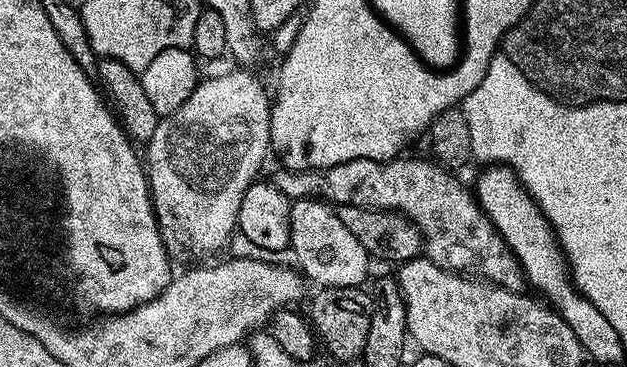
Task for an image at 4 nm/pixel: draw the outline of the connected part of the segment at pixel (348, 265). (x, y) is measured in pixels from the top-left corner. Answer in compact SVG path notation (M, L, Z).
M308 197L312 199L300 199L300 200L293 200L291 202L292 207L291 211L288 214L290 217L290 235L291 241L289 243L290 251L293 251L298 264L297 268L303 273L304 277L312 284L312 282L316 283L315 286L319 288L352 288L352 287L360 287L364 285L364 281L368 275L368 271L370 269L370 265L372 265L372 258L371 255L368 253L366 249L363 248L361 244L359 244L358 240L355 238L354 233L347 229L346 225L344 225L340 219L339 212L335 210L335 208L328 204L325 200L316 198L316 197Z

